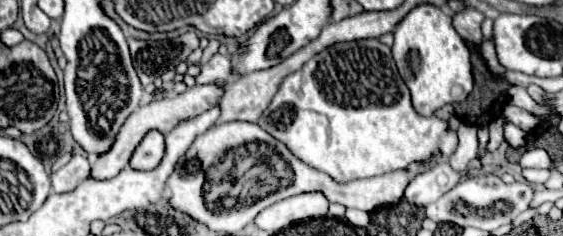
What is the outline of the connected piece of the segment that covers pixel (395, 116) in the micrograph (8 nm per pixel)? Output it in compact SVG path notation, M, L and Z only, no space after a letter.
M379 39L335 43L317 53L299 71L283 79L281 89L259 119L259 125L285 143L303 163L331 175L335 181L353 181L407 169L407 165L427 161L427 157L435 157L435 153L439 153L441 159L449 159L457 145L457 135L449 127L449 121L435 115L423 117L413 109L411 93L395 67L391 49L379 43Z

